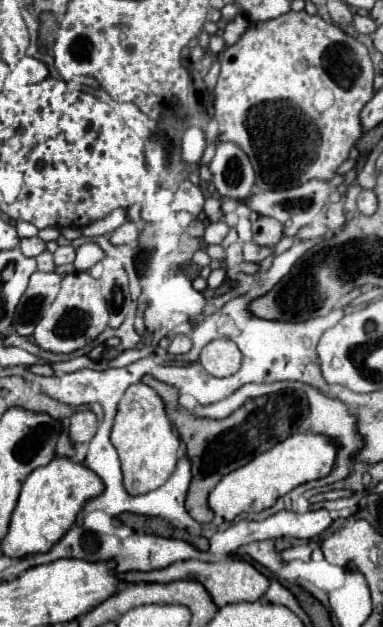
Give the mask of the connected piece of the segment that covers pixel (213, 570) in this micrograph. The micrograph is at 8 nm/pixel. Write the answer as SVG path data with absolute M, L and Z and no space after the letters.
M196 559L178 561L178 563L158 569L158 571L148 571L148 573L130 571L130 573L124 573L122 579L128 583L134 583L134 581L170 583L170 581L178 581L178 579L196 579L210 591L210 595L218 607L228 605L228 603L240 603L240 601L258 601L270 585L270 579L266 575L262 575L254 565L250 565L246 561L238 561L238 559L226 559L226 561L216 561L216 563L204 563L204 561L196 561Z

